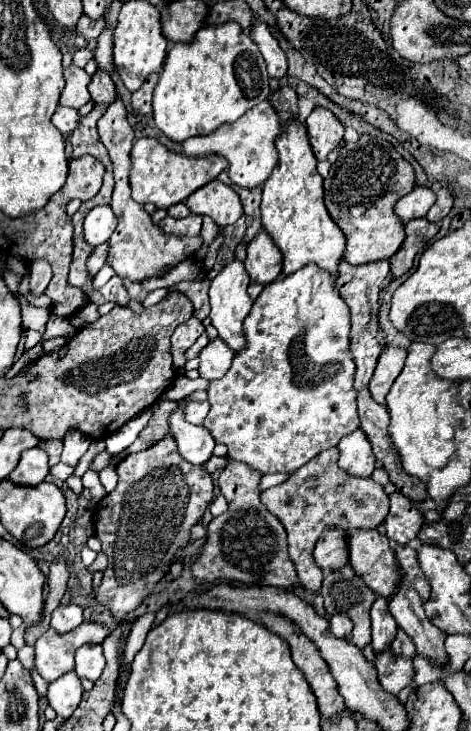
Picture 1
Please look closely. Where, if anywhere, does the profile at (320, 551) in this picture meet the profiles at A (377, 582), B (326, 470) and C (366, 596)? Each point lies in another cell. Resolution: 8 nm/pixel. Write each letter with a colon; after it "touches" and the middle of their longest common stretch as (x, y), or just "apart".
A: touches (346, 547)
B: touches (316, 543)
C: touches (336, 570)

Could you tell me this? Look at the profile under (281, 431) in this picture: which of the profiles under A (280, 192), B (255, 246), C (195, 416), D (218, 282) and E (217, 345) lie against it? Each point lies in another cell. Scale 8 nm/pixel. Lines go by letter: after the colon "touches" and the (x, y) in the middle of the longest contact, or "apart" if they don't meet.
A: touches (315, 265)
B: touches (273, 280)
C: touches (207, 412)
D: touches (242, 328)
E: touches (226, 371)

